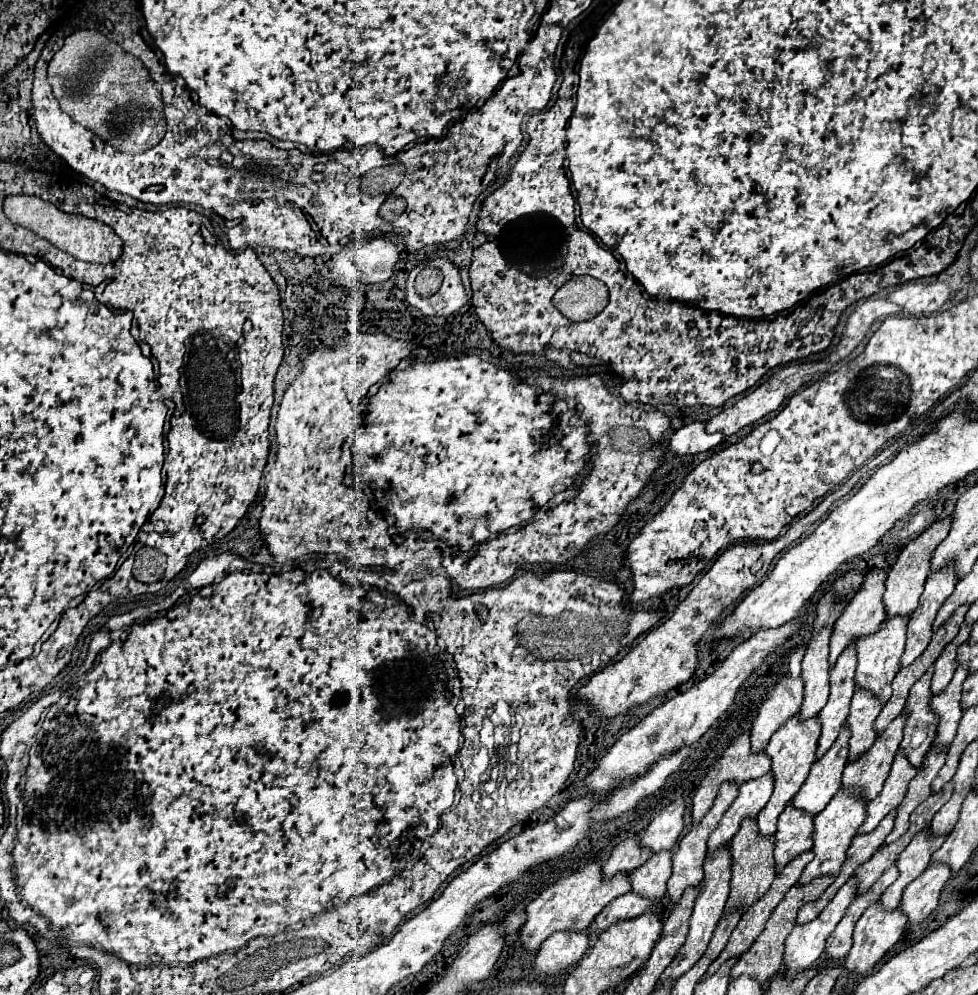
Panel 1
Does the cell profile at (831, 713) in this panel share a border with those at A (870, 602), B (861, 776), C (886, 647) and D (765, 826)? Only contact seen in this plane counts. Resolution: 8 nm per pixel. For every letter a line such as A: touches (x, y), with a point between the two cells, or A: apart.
A: touches (842, 652)
B: apart
C: touches (857, 664)
D: touches (819, 735)

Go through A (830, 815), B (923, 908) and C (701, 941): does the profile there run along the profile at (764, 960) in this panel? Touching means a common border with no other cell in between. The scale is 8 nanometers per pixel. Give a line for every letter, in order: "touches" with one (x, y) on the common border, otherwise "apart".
A: touches (815, 878)
B: apart
C: apart

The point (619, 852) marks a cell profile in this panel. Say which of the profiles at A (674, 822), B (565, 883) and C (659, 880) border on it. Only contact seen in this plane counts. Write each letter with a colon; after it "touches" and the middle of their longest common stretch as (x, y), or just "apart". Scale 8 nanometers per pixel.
A: touches (645, 847)
B: touches (613, 875)
C: touches (642, 864)

